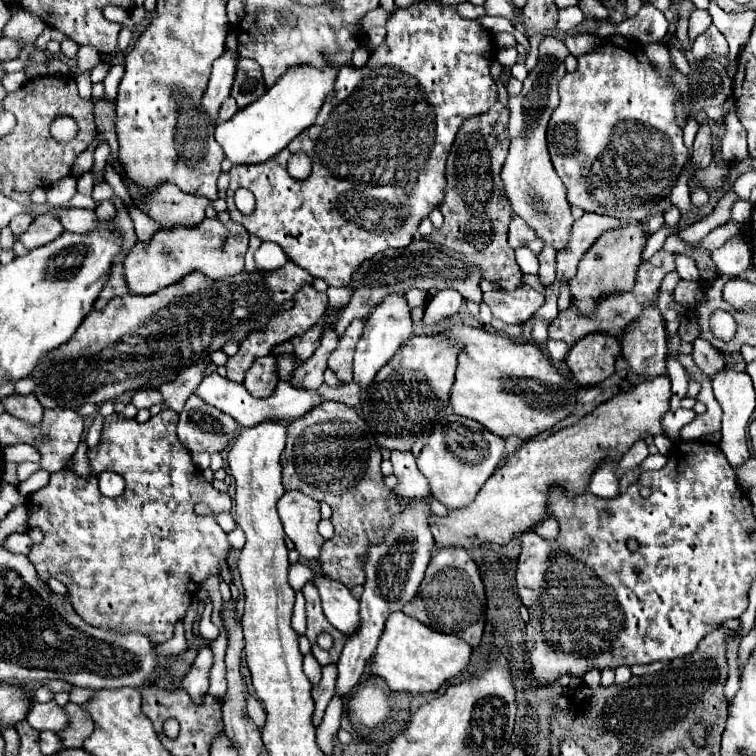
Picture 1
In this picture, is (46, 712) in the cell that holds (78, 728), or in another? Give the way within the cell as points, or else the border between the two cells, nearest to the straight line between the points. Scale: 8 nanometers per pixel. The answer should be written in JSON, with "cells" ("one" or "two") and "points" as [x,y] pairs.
{"cells":"two","points":[[58,733],[59,731],[62,731],[62,728],[66,728],[66,726],[70,723],[69,716],[66,714],[64,708]]}

